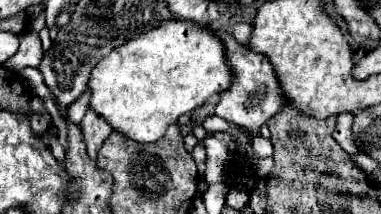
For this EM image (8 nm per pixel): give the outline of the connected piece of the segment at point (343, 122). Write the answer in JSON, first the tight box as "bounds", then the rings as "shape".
{"bounds":[334,113,358,155],"shape":[[[340,113],[338,115],[338,123],[336,123],[336,131],[334,131],[334,139],[342,145],[344,151],[348,151],[350,155],[358,153],[358,145],[352,137],[352,113]]]}

